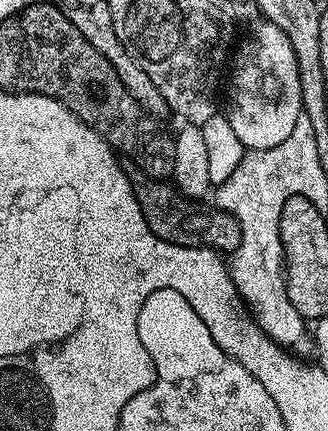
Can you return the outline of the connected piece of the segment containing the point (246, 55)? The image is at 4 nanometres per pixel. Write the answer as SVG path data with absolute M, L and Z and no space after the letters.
M268 22L252 25L249 37L237 48L233 77L229 80L229 114L227 121L245 150L271 150L295 130L301 110L299 66L287 34Z

